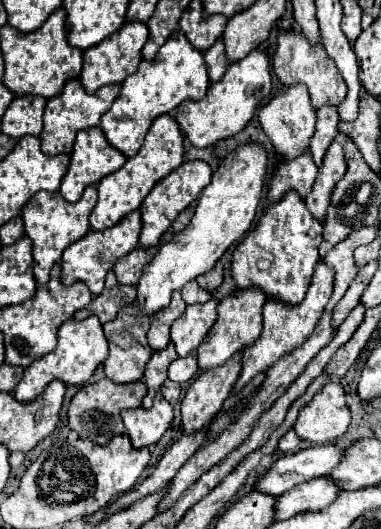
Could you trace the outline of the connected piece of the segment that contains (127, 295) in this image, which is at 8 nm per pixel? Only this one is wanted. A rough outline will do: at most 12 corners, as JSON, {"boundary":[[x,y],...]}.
{"boundary":[[107,272],[105,290],[73,318],[95,314],[103,324],[137,298],[137,288]]}

